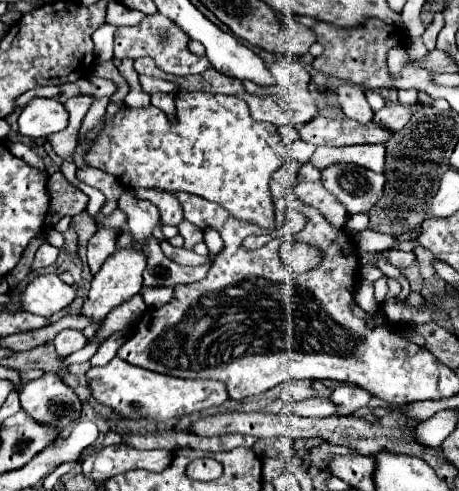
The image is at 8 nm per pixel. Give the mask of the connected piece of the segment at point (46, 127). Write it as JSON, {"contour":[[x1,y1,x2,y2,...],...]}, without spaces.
{"contour":[[51,98,31,100,19,116,19,134,29,138,49,136,67,126,67,110,61,102]]}

